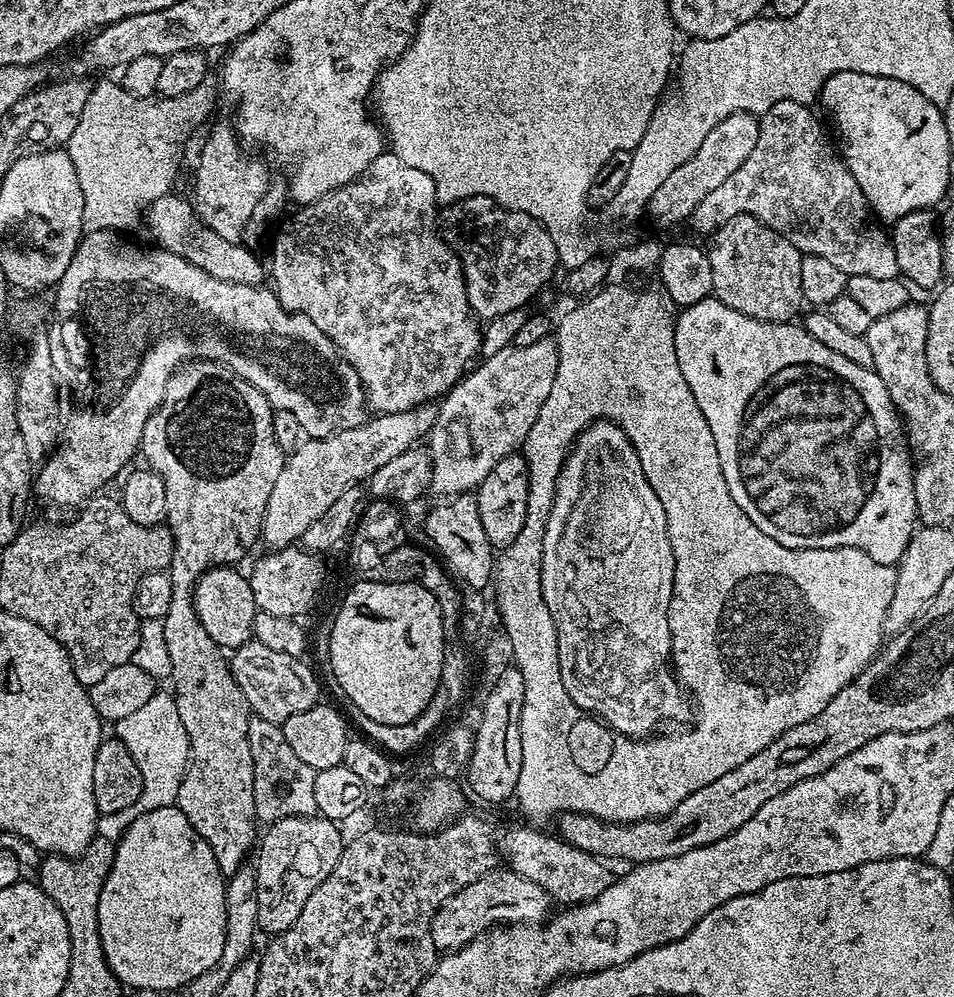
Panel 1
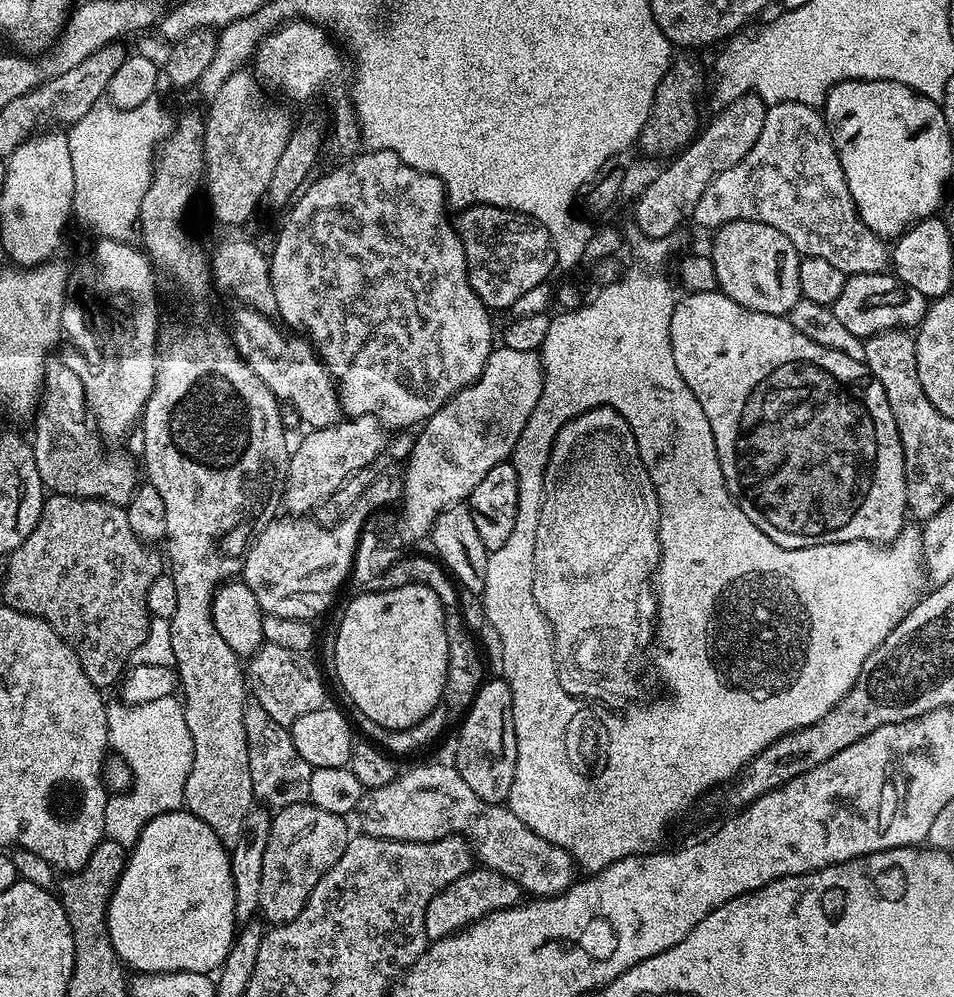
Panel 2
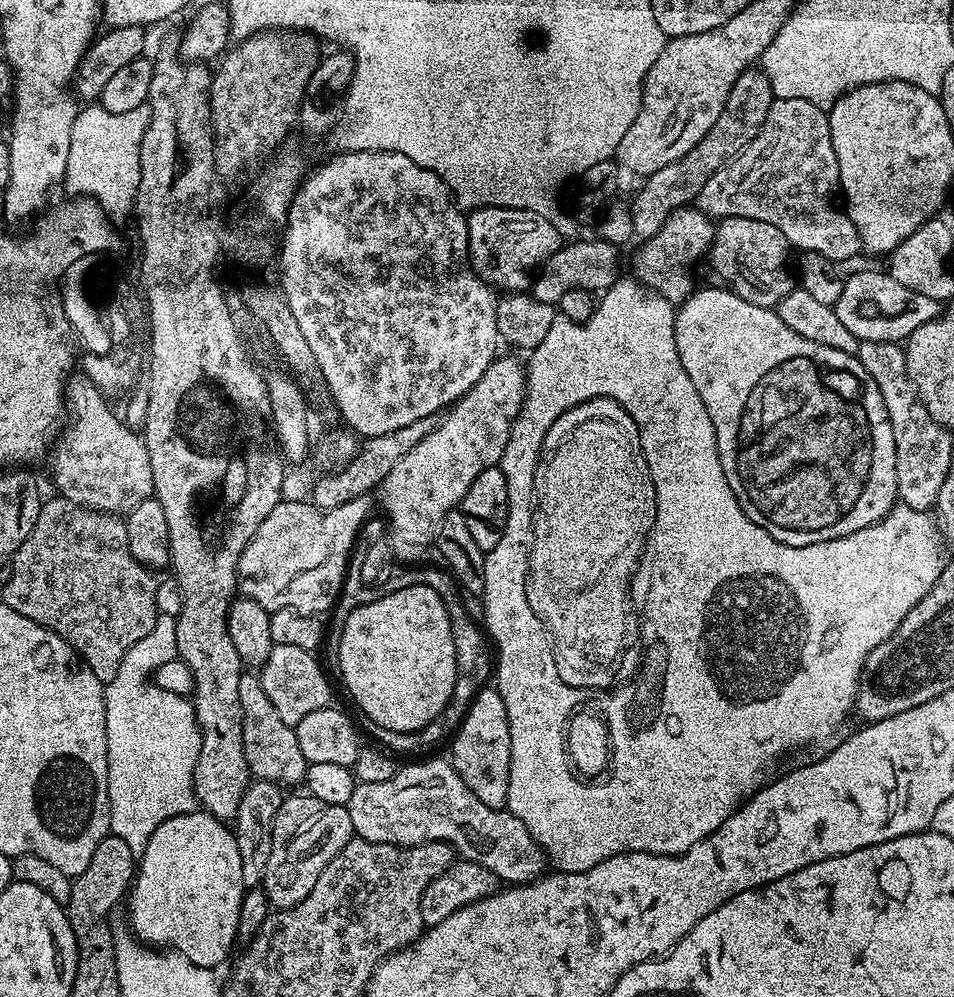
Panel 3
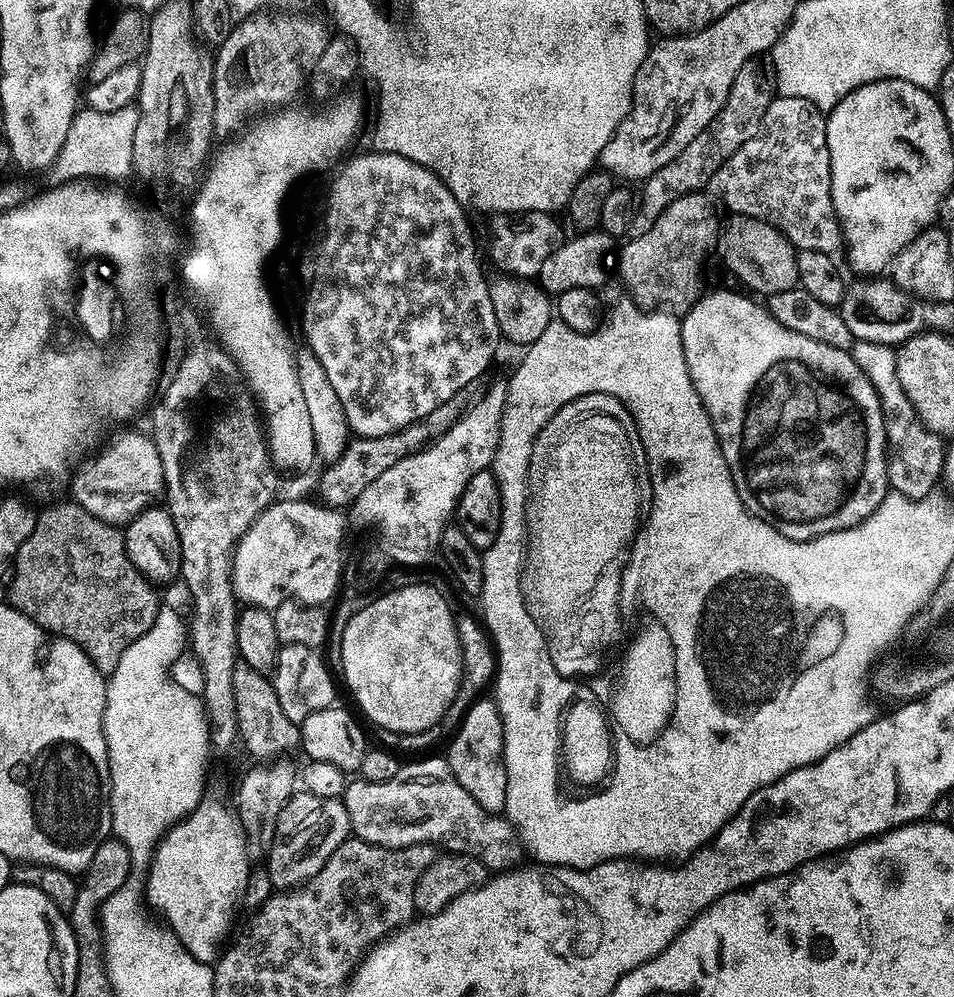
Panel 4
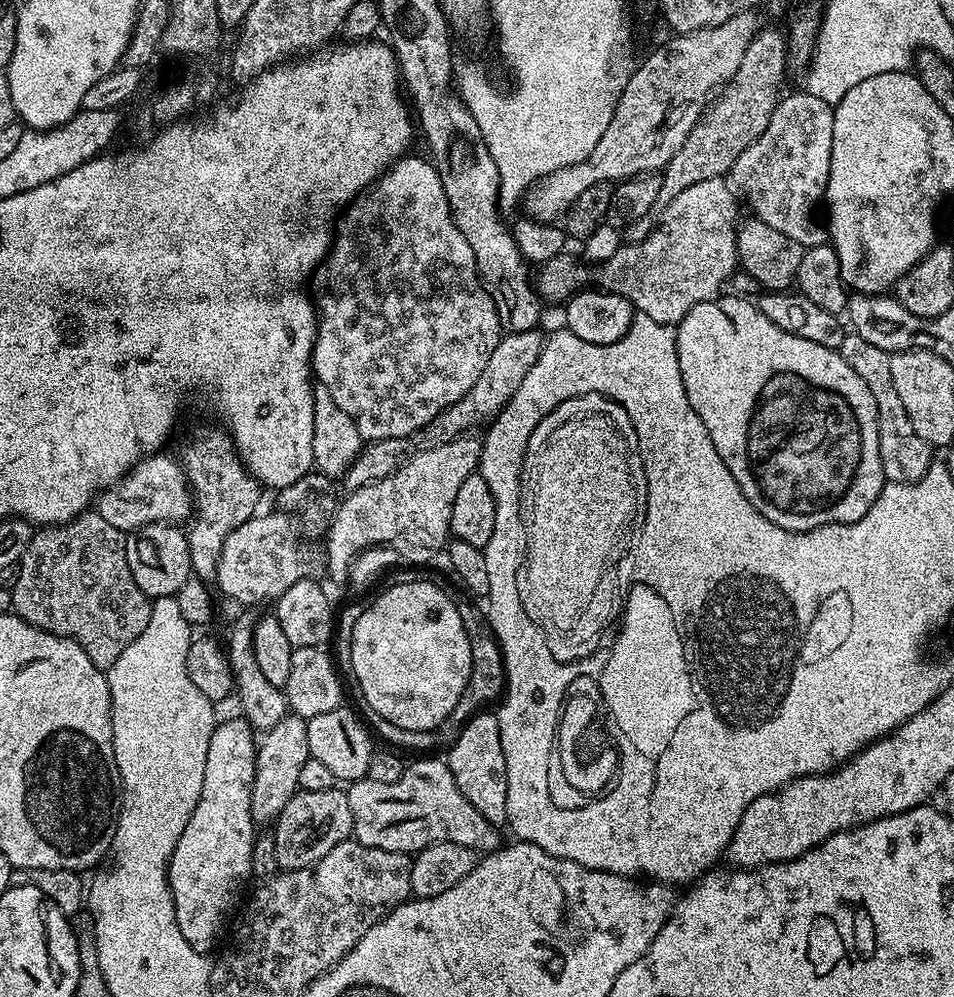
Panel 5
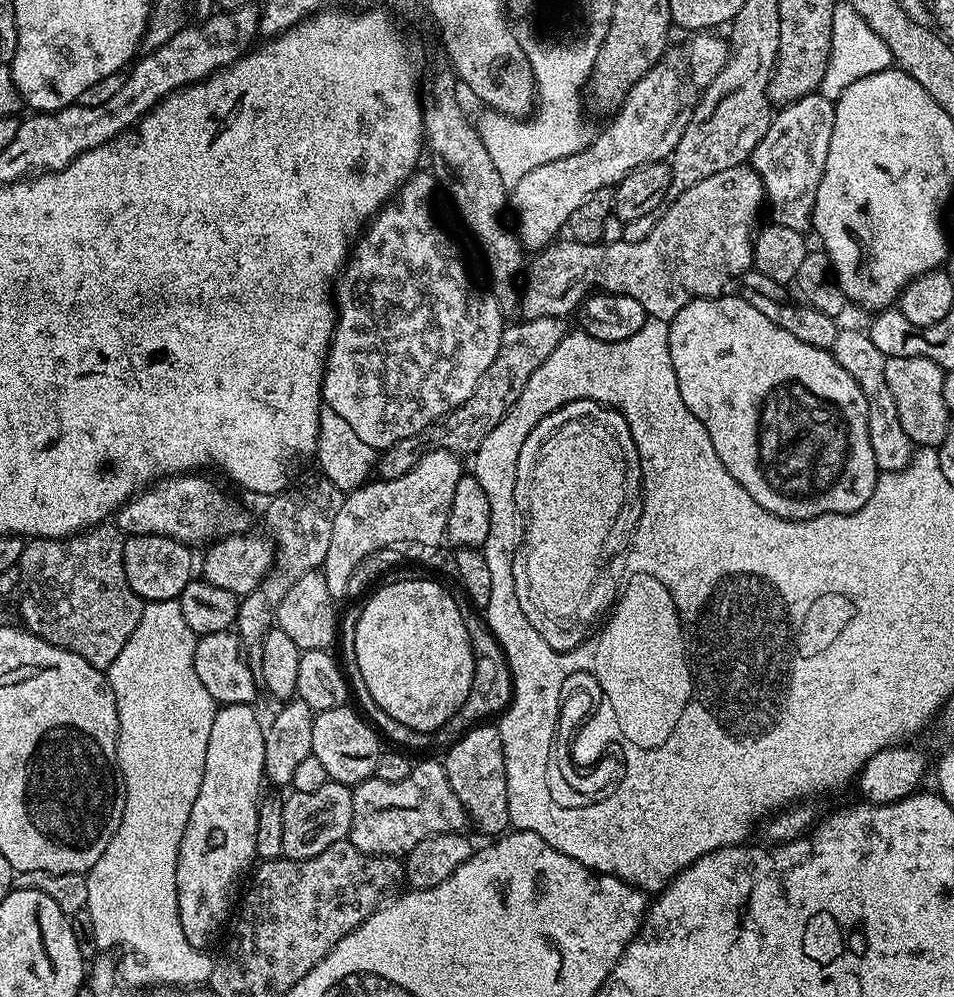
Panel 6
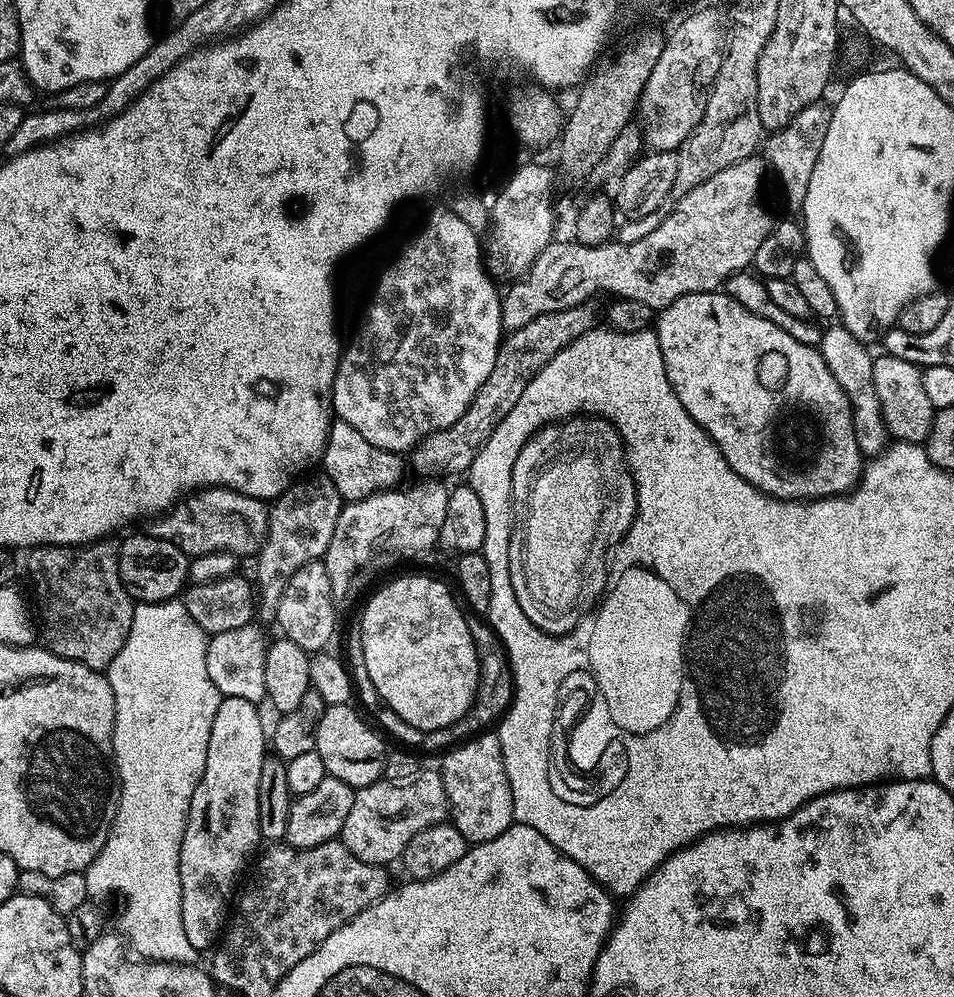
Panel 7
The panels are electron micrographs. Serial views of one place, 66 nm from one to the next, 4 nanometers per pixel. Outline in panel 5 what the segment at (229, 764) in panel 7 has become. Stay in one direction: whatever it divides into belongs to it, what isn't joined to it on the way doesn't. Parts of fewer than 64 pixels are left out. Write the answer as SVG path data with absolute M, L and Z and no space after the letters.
M243 718L221 719L217 723L210 738L210 750L206 750L206 774L202 774L202 794L198 798L198 806L194 806L194 814L190 814L190 822L186 822L186 830L182 830L182 838L178 838L178 846L172 861L168 863L168 885L172 888L182 938L186 938L194 950L205 954L211 953L212 943L219 938L224 923L231 918L236 899L244 883L252 876L252 847L258 835L258 826L250 814L250 794L254 786L258 747L257 737L252 735L252 725Z

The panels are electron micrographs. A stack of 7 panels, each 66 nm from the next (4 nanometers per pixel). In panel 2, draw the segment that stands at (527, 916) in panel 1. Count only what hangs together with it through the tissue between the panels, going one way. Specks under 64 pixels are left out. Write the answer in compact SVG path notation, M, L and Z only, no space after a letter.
M483 866L473 867L430 900L430 906L426 906L426 934L432 942L453 936L486 914L499 908L512 908L521 900L522 889L513 880Z

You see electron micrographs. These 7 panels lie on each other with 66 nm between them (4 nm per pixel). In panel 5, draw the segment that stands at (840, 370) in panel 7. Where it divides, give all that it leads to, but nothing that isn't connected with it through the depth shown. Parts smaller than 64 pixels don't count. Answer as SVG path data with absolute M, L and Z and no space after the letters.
M855 334L845 335L838 351L846 362L850 362L858 378L870 386L870 394L874 394L874 402L878 406L878 454L882 458L885 481L890 484L917 484L932 464L934 449L919 436L914 426L910 426L910 414L906 414L902 407L898 390L894 387L894 378L890 374L889 353Z

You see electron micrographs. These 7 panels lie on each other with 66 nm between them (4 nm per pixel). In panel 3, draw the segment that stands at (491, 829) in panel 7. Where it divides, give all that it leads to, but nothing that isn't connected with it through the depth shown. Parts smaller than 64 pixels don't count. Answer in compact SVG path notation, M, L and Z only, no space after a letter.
M492 686L481 688L457 728L460 729L452 740L450 755L452 768L470 786L470 794L478 802L491 808L504 808L510 790L510 724L506 702L502 702L499 691Z

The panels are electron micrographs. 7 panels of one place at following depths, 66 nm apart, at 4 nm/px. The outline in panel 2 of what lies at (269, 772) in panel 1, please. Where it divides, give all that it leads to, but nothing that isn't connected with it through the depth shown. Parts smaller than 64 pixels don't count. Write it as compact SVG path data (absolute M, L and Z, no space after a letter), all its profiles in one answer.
M255 702L245 703L244 721L253 797L272 810L305 803L313 768L308 765L306 758L302 758L302 754L298 754L298 750L294 750L291 731L285 725L274 722L274 718L270 718L270 714Z

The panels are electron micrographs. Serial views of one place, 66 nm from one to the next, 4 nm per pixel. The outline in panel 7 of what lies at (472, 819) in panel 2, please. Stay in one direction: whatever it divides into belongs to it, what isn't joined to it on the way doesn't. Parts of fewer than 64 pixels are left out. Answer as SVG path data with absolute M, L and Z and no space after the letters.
M422 770L412 780L397 782L379 779L370 786L355 789L354 806L350 806L350 814L346 814L346 822L342 826L339 840L344 843L346 850L354 854L354 858L362 858L367 864L391 865L391 860L399 861L403 857L406 846L414 834L426 830L435 824L443 824L449 819L450 809L446 798L446 786L442 782L439 771Z

